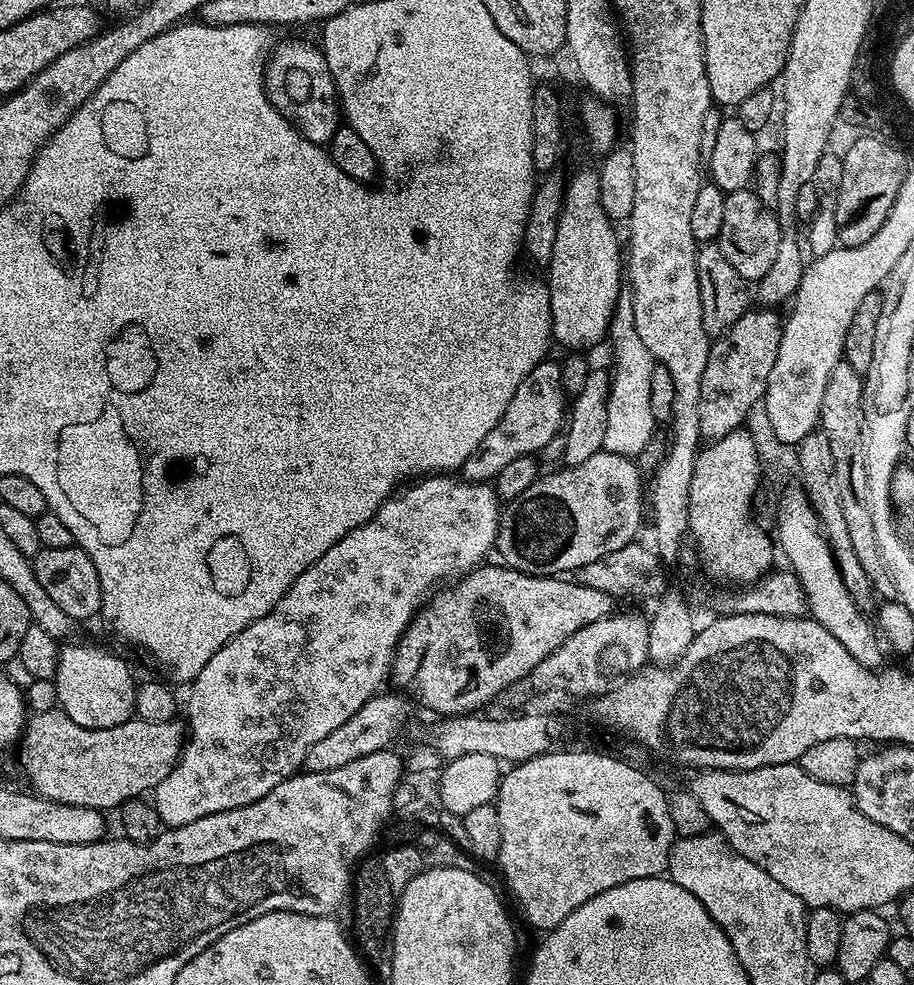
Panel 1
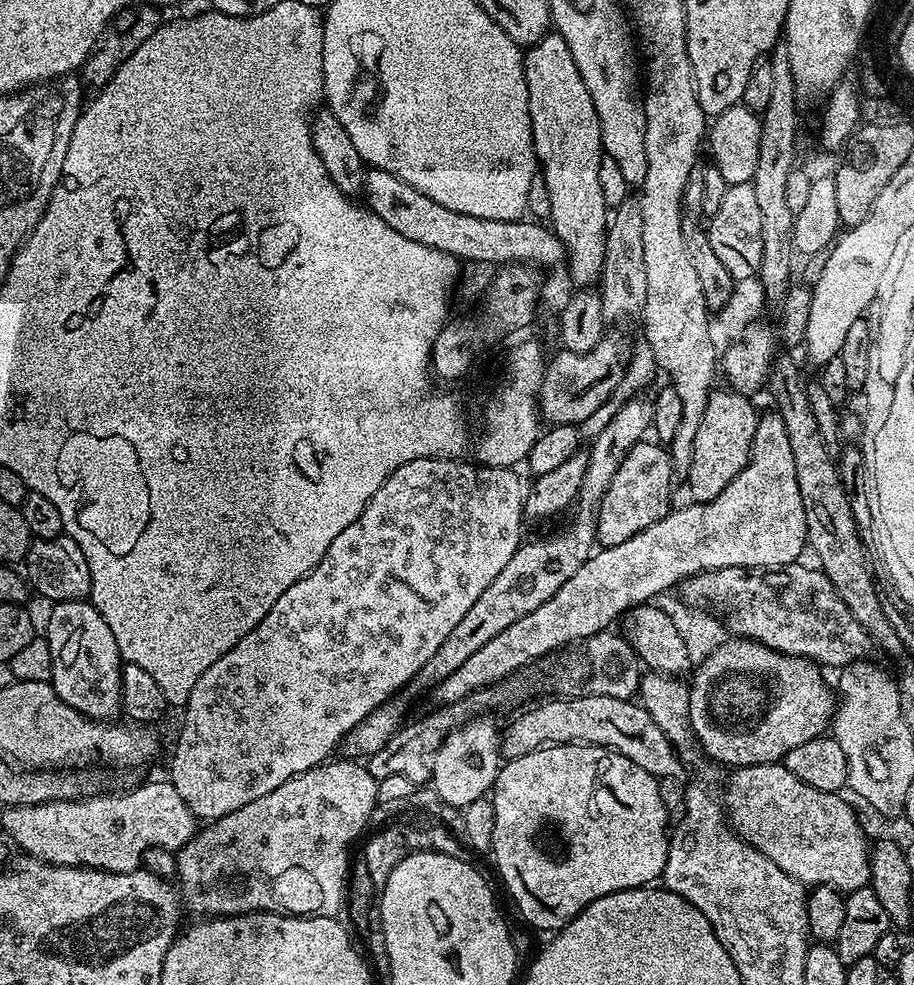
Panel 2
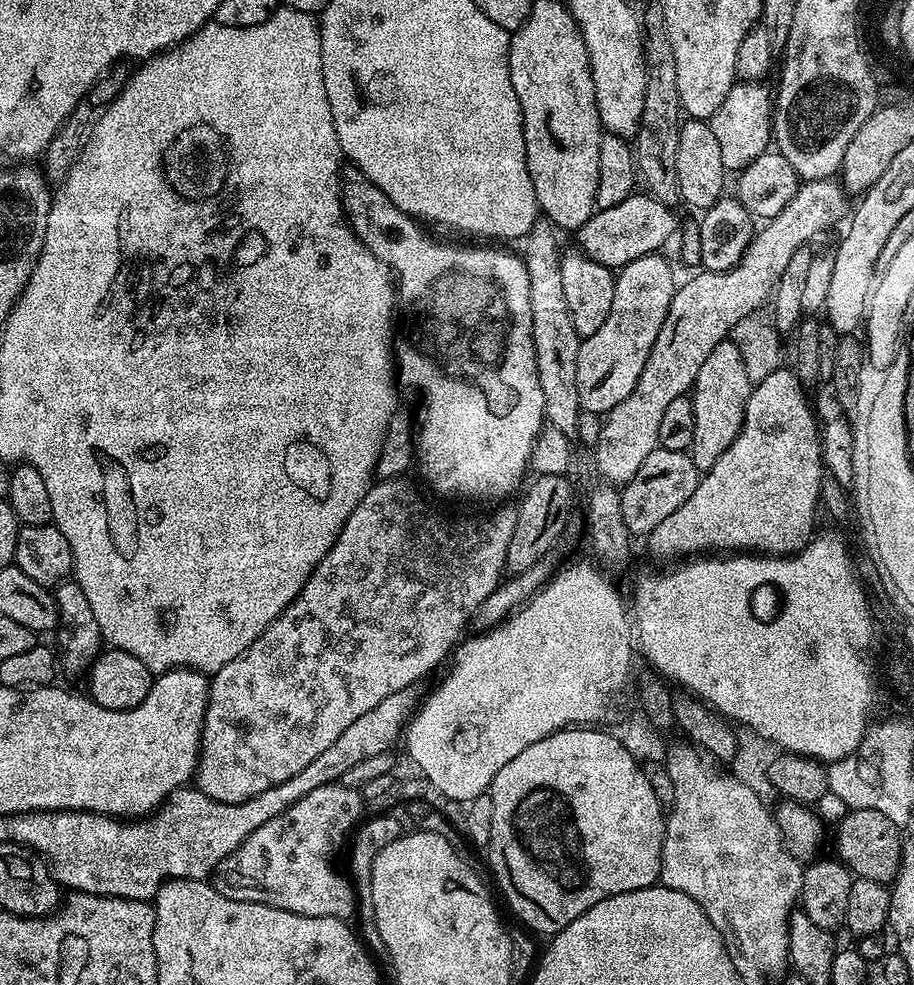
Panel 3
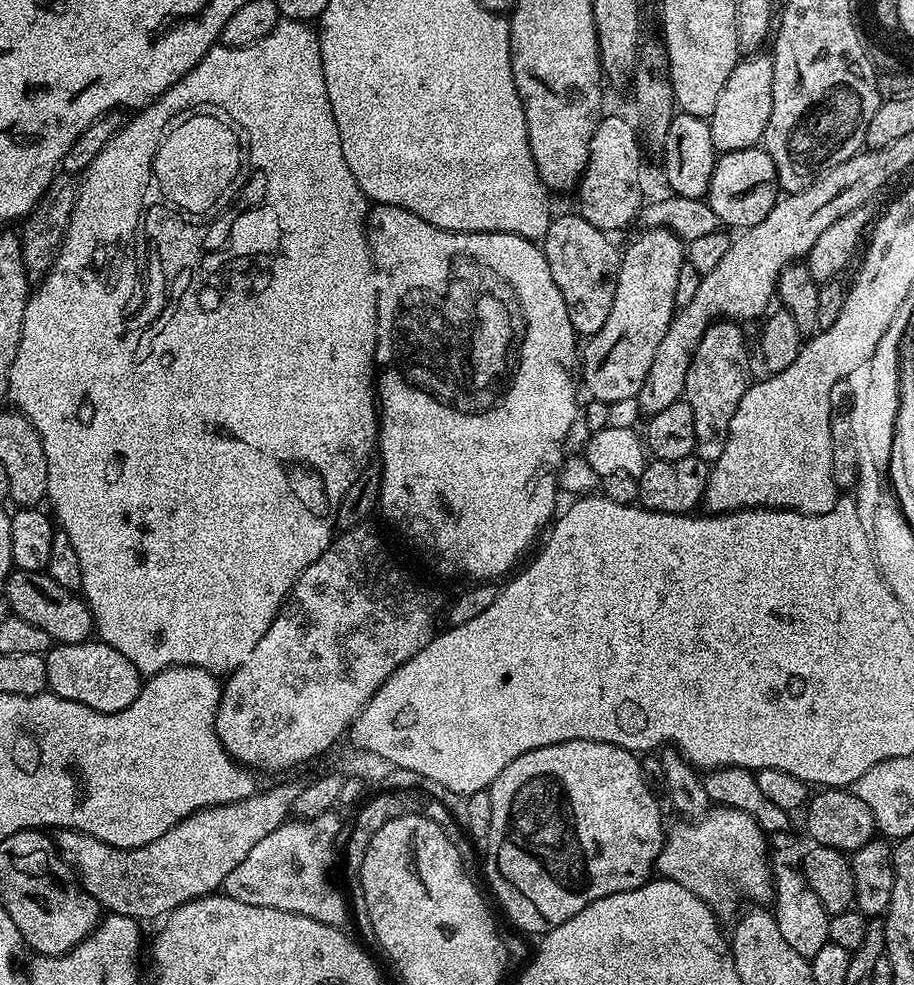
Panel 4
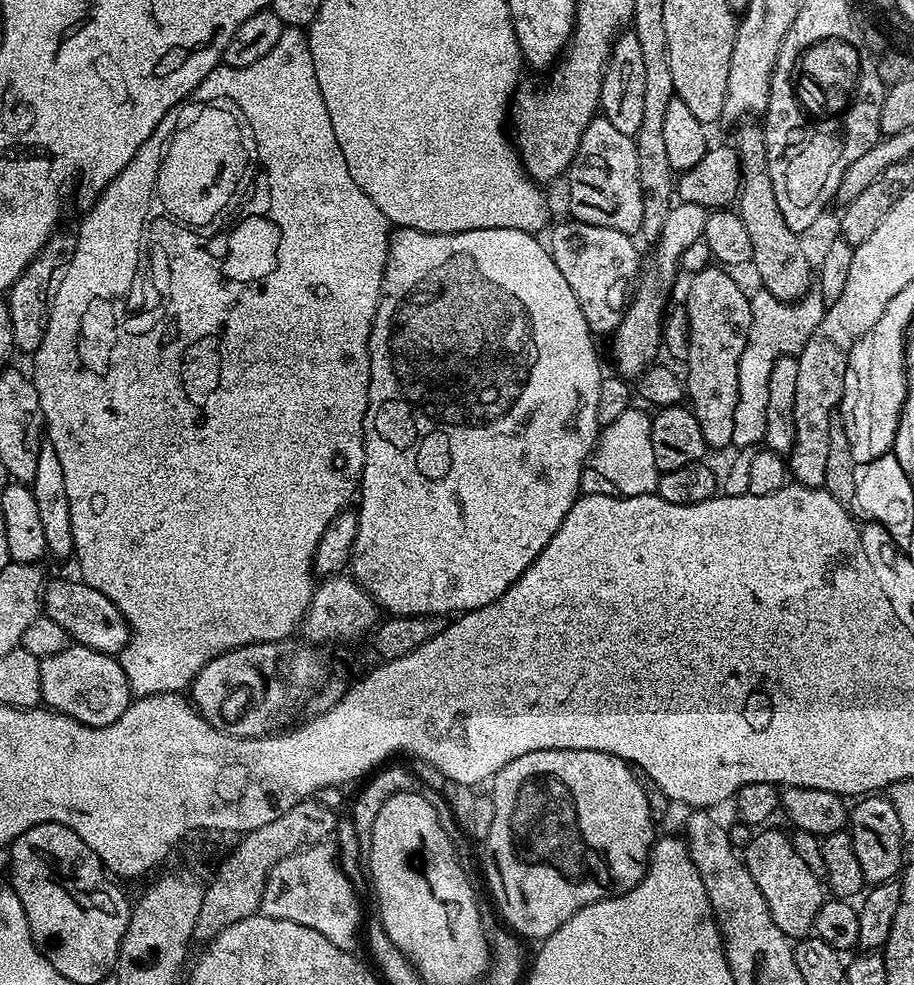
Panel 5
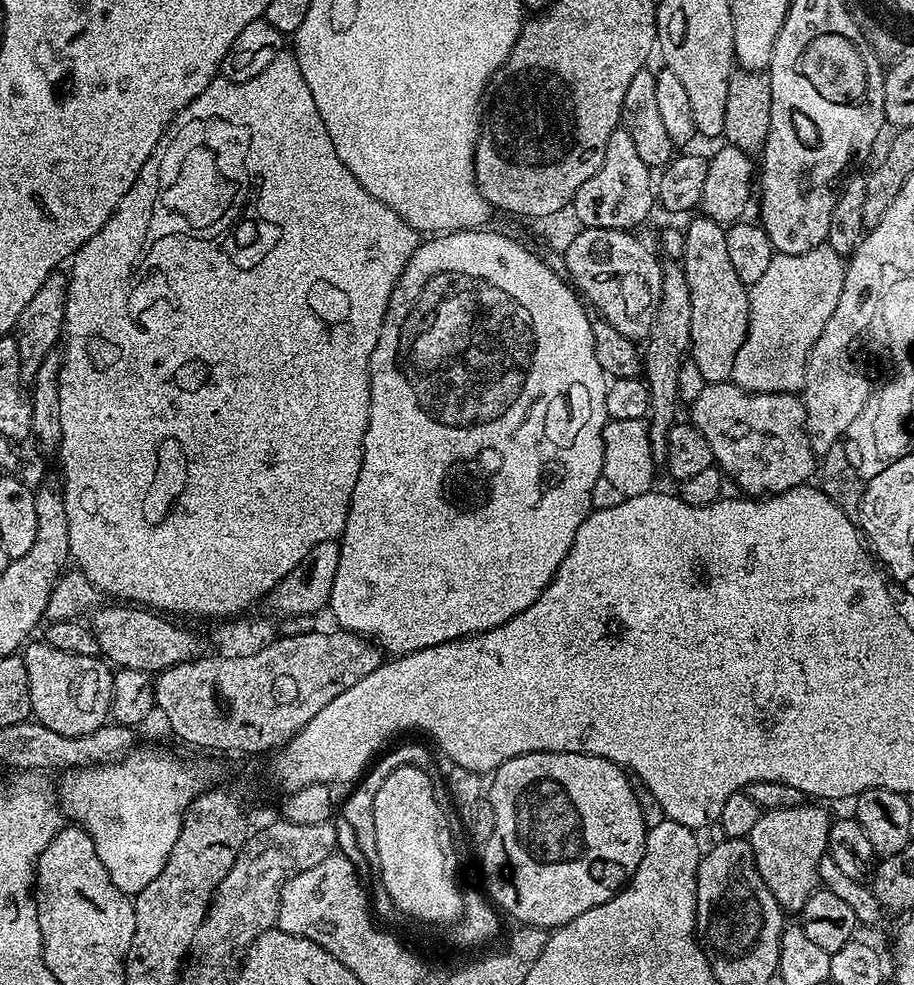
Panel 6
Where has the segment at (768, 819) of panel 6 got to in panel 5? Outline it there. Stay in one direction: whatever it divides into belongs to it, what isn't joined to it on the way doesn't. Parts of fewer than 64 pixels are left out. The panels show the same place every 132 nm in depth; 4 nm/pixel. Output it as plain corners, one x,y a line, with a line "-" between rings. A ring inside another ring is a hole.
765,827
745,848
742,848
744,865
750,870
750,878
758,882
766,906
770,906
770,918
778,925
778,930
793,942
799,942
814,929
814,918
824,905
826,888
821,877
816,876
810,867
798,856
792,845
793,837
776,828

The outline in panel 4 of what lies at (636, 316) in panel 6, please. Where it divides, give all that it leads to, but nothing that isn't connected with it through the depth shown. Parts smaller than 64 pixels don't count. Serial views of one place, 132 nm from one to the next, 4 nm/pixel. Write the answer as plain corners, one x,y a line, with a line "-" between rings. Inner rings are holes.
578,214
557,215
542,239
544,257
550,266
550,274
554,274
554,286
562,290
566,314
570,314
574,330
584,338
606,326
610,306
614,306
622,252
619,247
616,249
612,240
615,239
609,233
598,230
598,226
590,226
590,222

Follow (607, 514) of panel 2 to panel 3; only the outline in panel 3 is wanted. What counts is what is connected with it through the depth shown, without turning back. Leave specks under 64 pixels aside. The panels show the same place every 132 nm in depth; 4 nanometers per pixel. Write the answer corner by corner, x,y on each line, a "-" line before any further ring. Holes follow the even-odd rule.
656,448
642,466
638,466
638,474
630,478
627,484
623,485
620,492
620,505
622,506
622,518
626,522
629,533
640,535
640,538
647,537
654,526
661,524
666,517
674,514
690,494
698,486
702,472
694,466
691,455
688,452
678,450
666,450

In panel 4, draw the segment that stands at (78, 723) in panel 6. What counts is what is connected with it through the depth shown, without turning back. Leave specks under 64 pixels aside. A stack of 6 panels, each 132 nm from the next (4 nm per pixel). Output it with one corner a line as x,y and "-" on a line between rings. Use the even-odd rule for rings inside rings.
89,638
83,644
56,644
48,649
44,661
48,675
48,688
51,692
67,700
82,702
82,706
90,706
90,710
99,712
126,710
126,706
130,706
130,702
138,698
142,687
140,671
130,662
130,658
122,658
118,650
114,650
110,645
96,638

